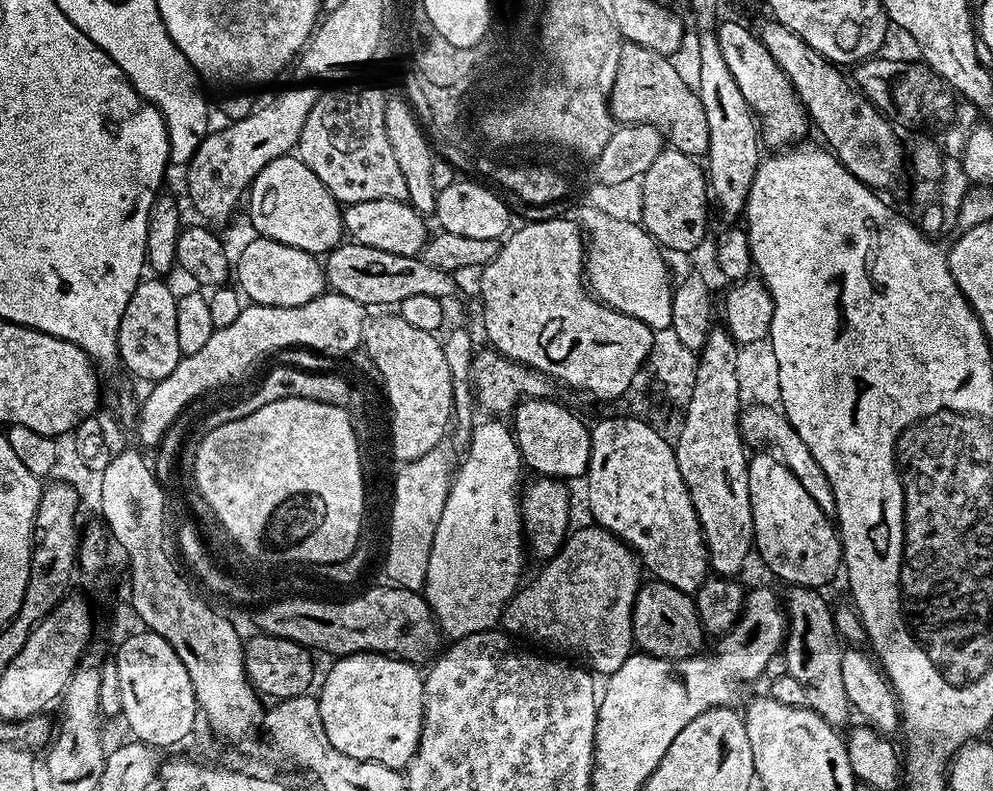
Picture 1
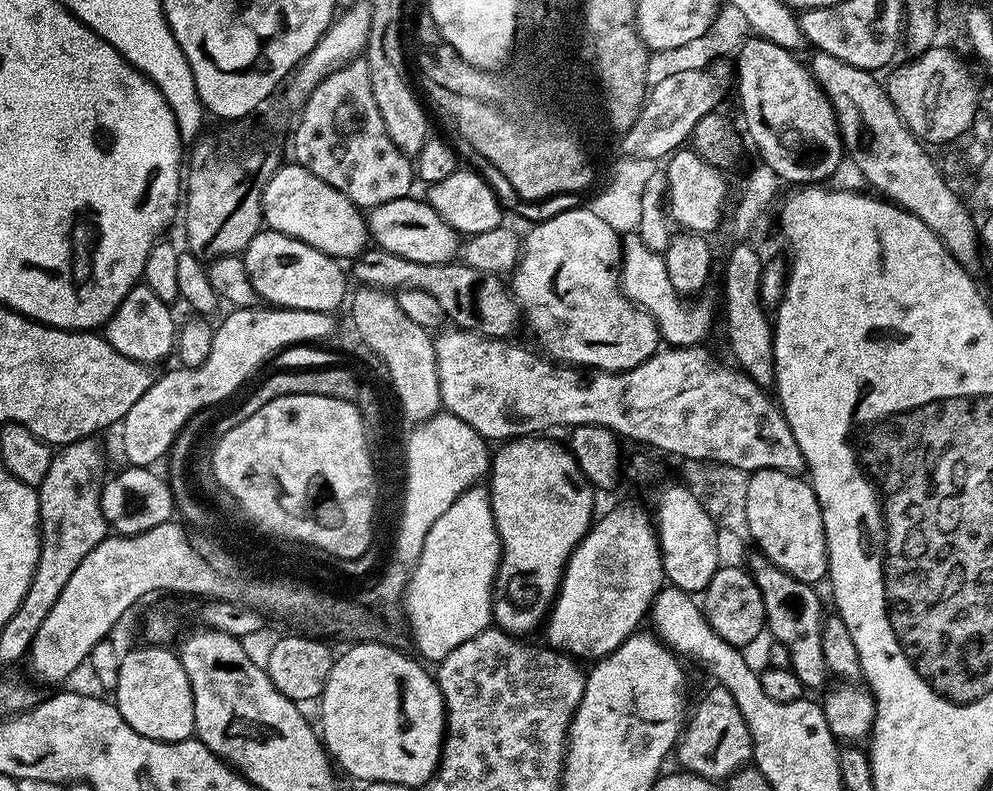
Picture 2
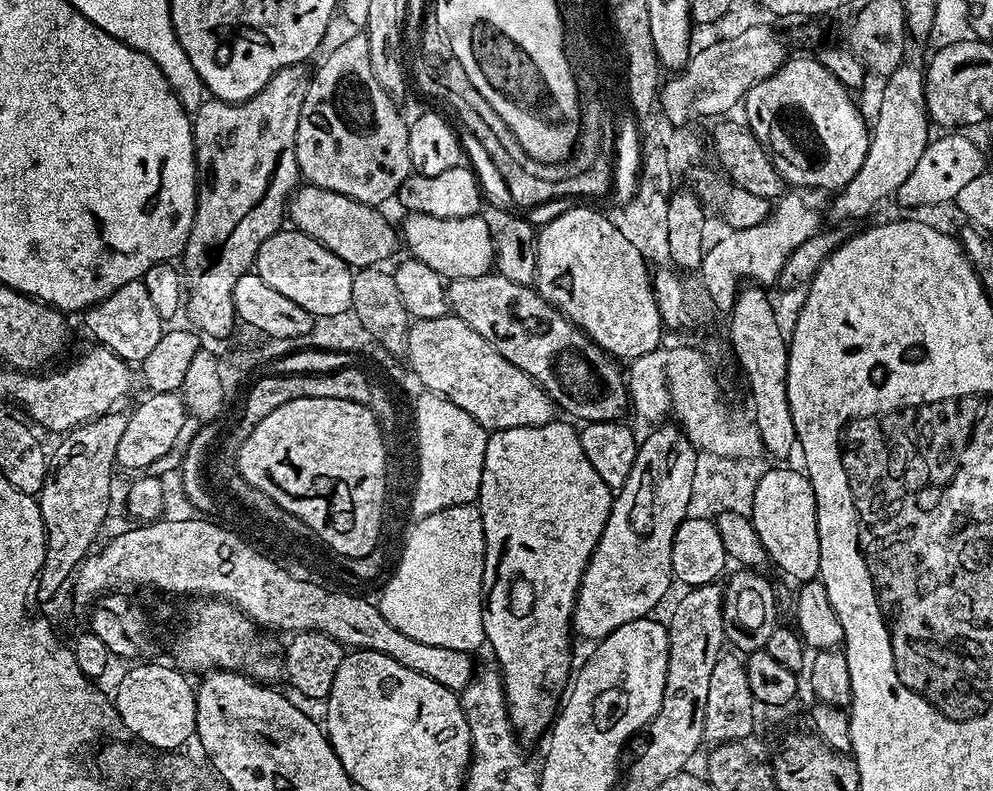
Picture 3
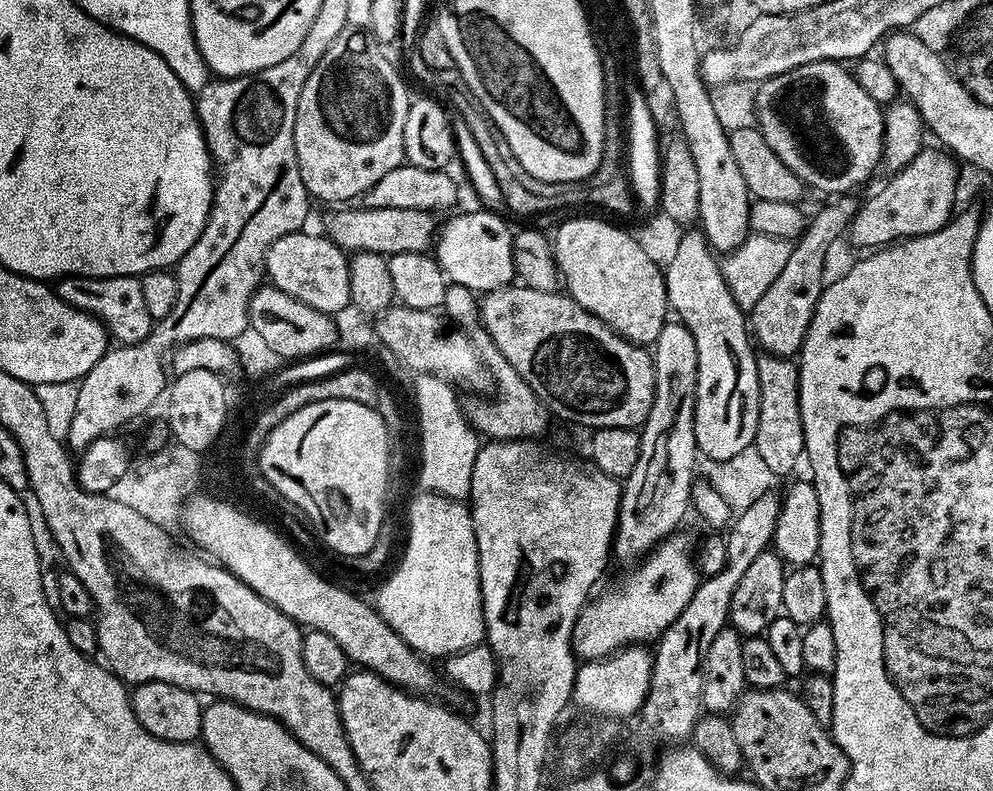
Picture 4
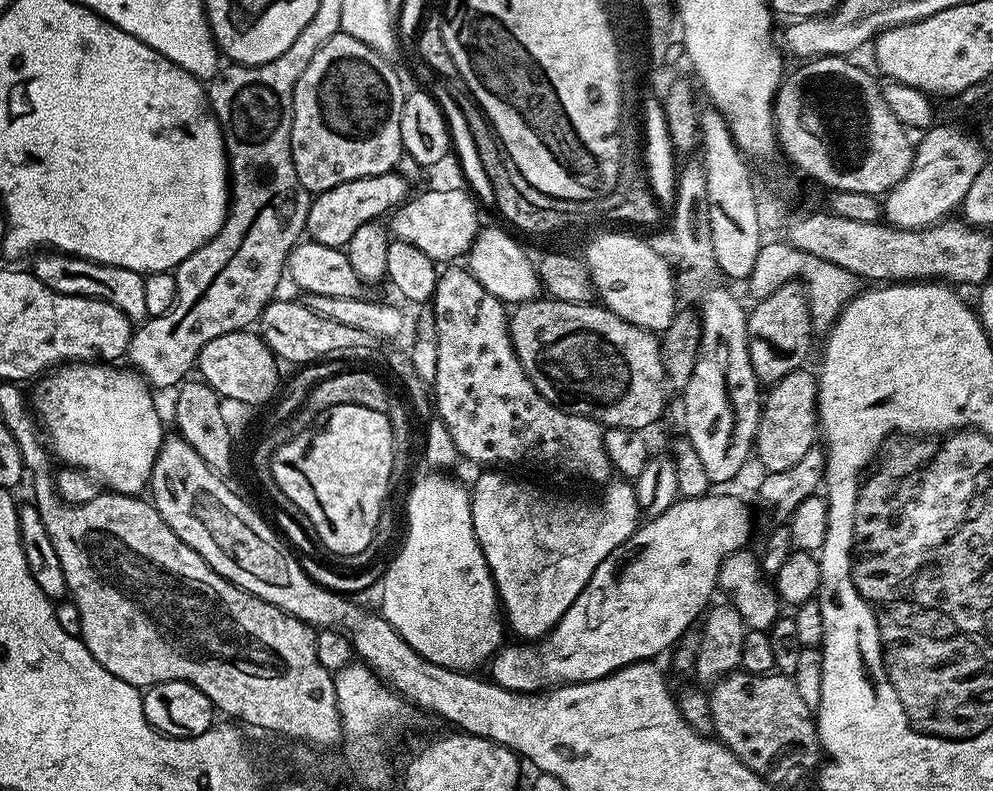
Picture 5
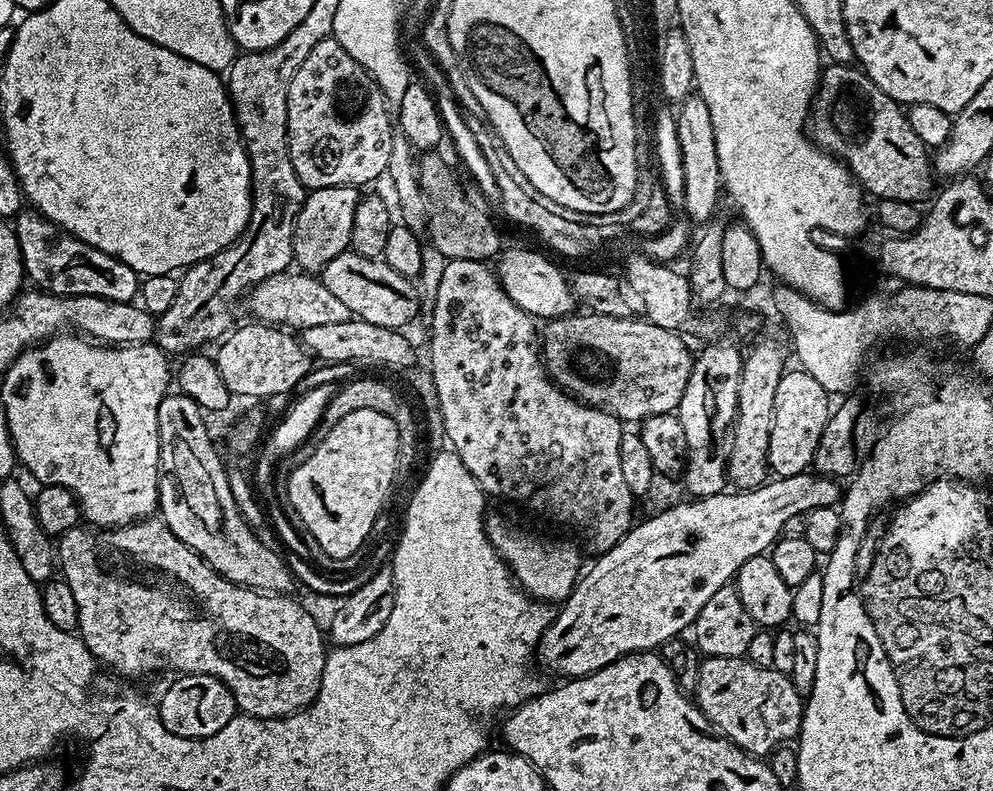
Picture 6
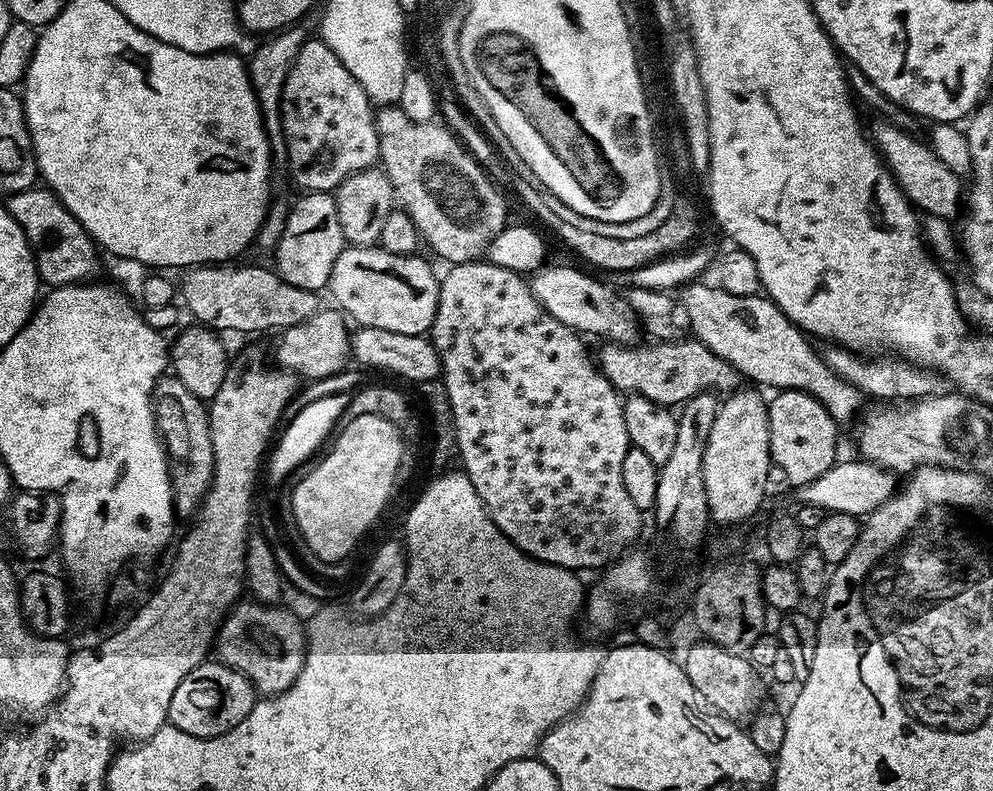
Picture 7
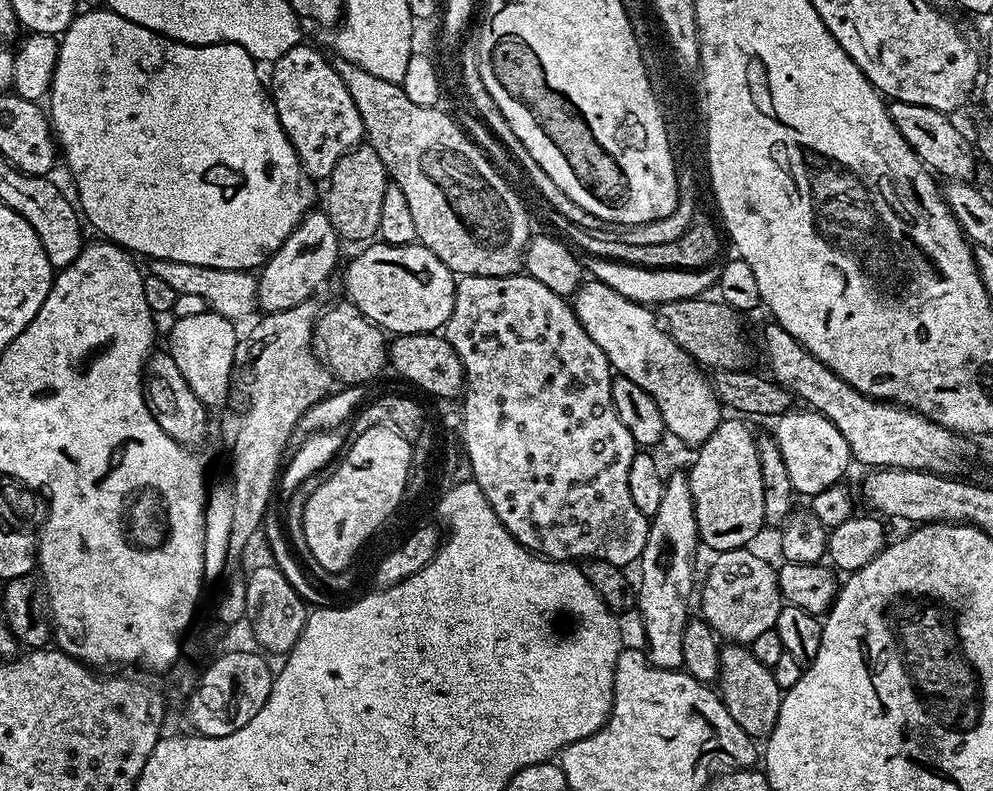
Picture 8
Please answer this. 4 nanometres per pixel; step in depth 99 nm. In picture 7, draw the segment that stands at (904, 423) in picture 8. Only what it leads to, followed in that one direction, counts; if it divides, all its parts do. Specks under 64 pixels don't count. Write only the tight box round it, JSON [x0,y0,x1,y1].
[678,283,861,426]

